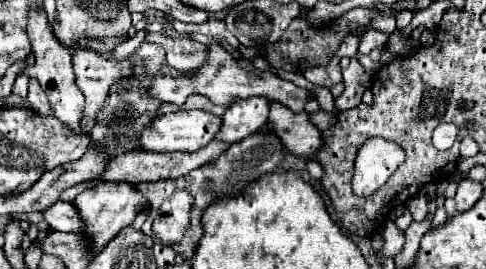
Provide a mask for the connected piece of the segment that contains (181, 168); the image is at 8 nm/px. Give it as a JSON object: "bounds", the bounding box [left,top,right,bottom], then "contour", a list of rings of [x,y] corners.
{"bounds":[98,141,228,183],"contour":[[[210,141],[206,147],[202,147],[198,151],[192,151],[192,153],[182,153],[182,151],[174,151],[174,153],[142,153],[142,151],[132,151],[132,153],[114,157],[110,161],[110,165],[106,165],[106,169],[102,171],[102,175],[98,179],[104,181],[104,183],[106,181],[140,183],[140,181],[158,181],[158,179],[178,179],[182,175],[188,175],[196,167],[212,163],[214,157],[218,157],[226,147],[228,147],[228,143]]]}

